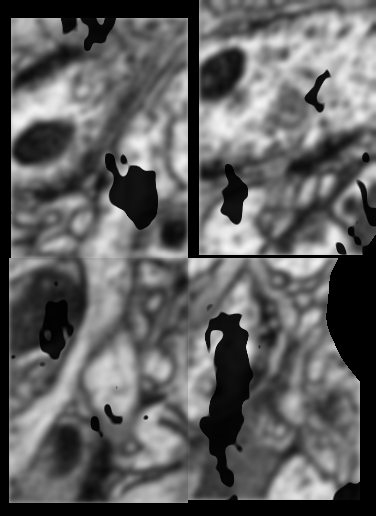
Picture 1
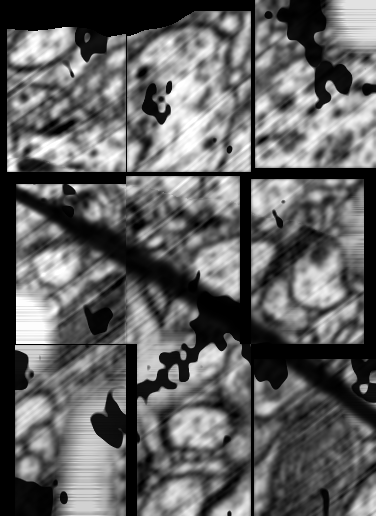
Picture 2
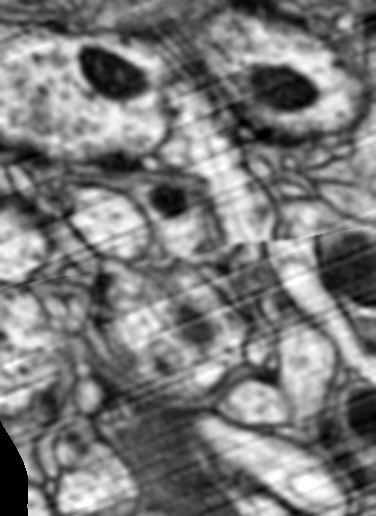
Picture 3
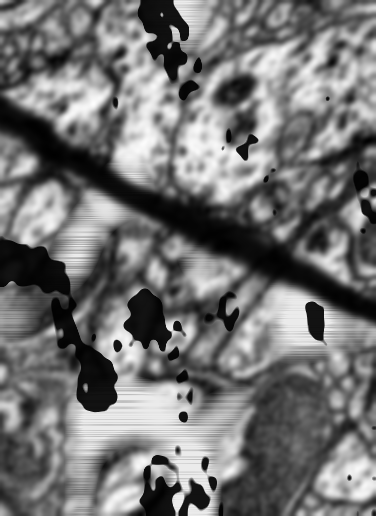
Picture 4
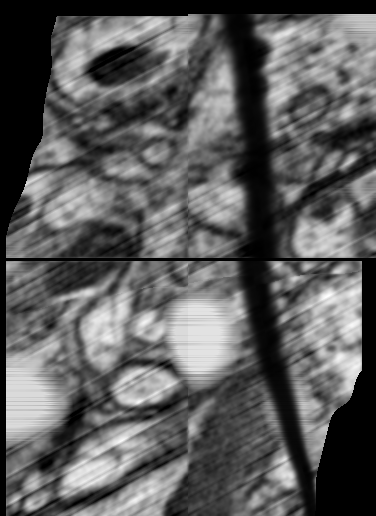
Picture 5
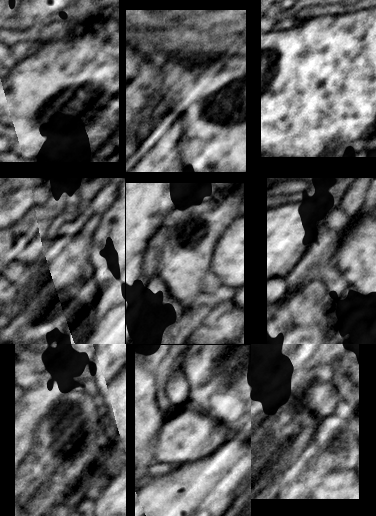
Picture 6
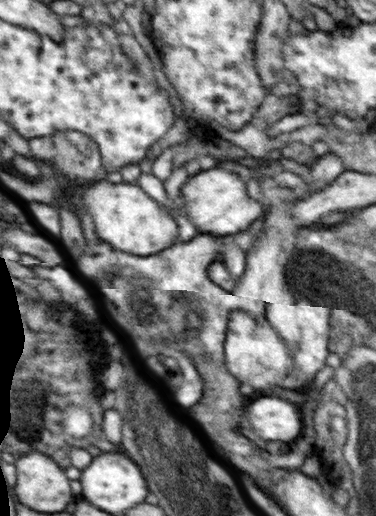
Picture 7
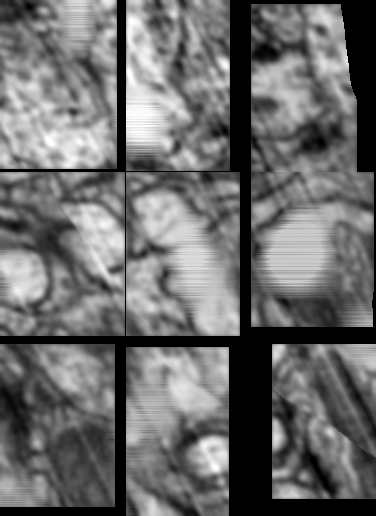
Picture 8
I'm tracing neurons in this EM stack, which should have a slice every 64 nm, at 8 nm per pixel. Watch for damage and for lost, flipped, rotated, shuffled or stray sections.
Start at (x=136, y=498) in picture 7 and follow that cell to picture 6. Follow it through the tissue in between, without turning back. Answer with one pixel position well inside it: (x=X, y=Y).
(x=338, y=492)

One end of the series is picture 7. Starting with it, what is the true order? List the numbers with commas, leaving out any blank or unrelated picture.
7, 8, 2, 4, 5, 1, 3, 6

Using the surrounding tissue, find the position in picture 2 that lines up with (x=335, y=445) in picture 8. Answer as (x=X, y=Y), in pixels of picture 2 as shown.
(x=119, y=456)

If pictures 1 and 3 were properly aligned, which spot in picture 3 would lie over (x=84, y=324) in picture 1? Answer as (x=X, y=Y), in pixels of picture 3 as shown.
(x=324, y=293)

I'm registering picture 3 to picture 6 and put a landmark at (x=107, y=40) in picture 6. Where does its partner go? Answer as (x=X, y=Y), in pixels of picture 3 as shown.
(x=235, y=24)

